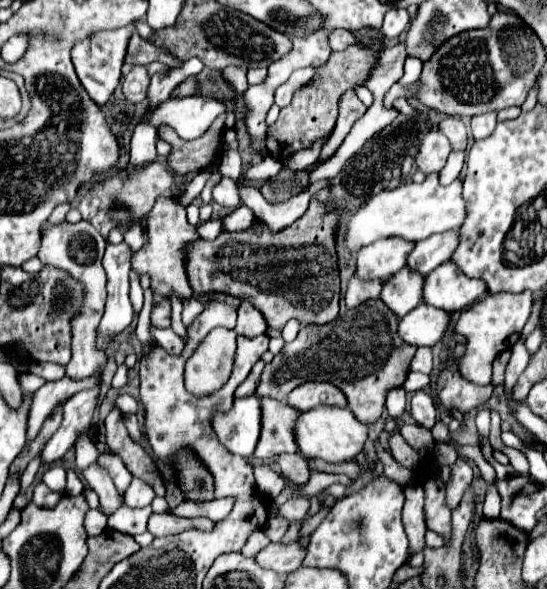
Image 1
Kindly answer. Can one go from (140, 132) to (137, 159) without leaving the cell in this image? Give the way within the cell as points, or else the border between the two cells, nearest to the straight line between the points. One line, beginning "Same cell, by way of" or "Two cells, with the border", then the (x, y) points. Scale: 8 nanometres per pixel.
Same cell, by way of (140, 146)

